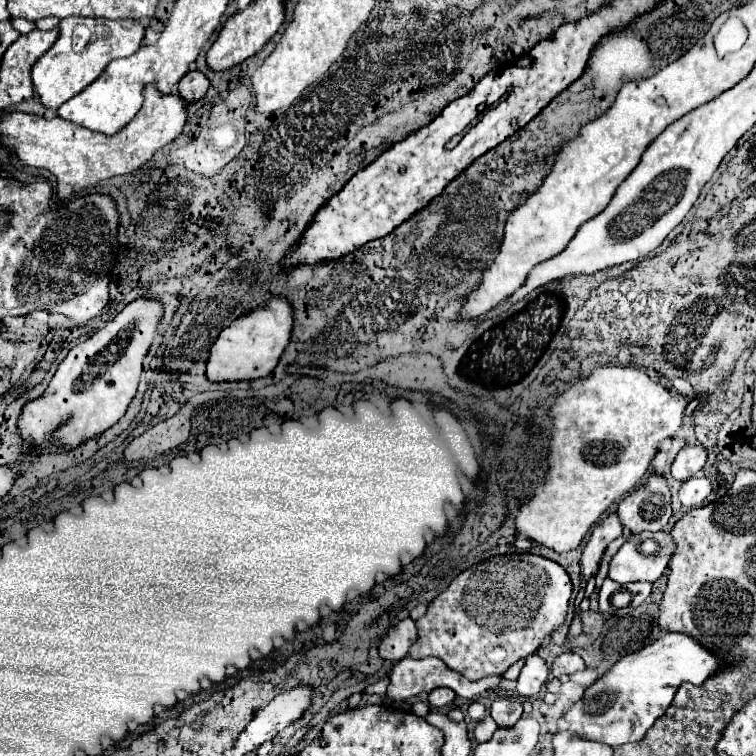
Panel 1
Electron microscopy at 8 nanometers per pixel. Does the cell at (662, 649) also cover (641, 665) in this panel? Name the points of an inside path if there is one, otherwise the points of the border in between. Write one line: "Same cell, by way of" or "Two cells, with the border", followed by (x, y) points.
Same cell, by way of (654, 660)

